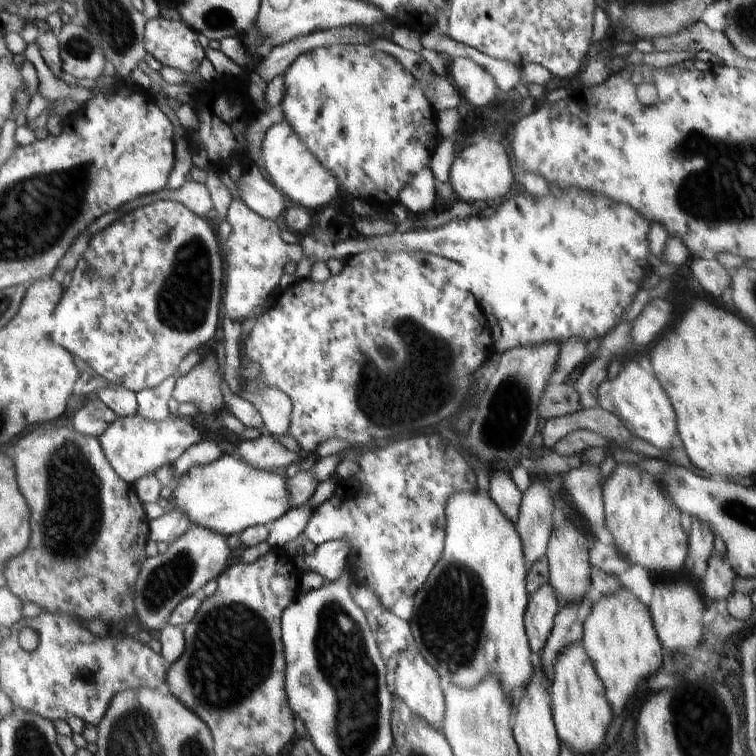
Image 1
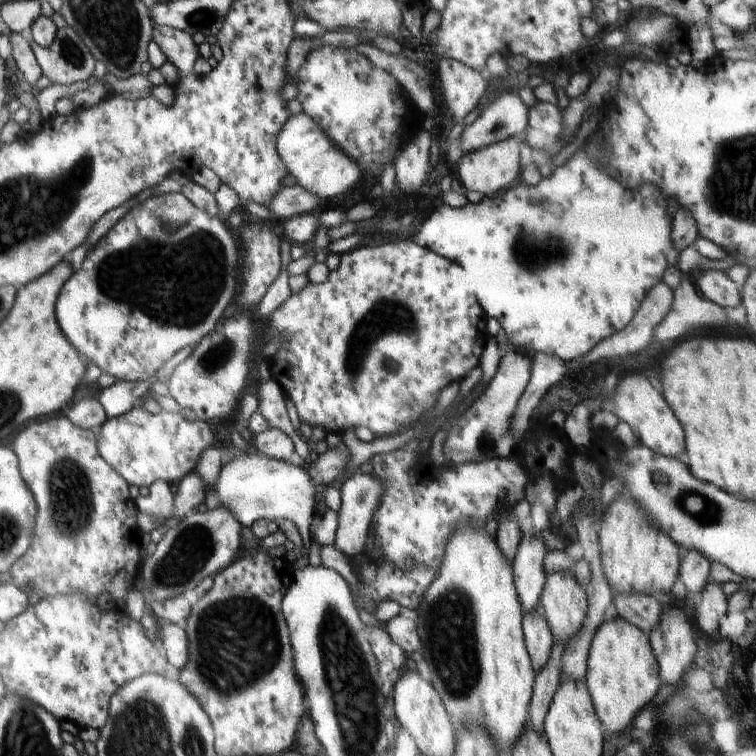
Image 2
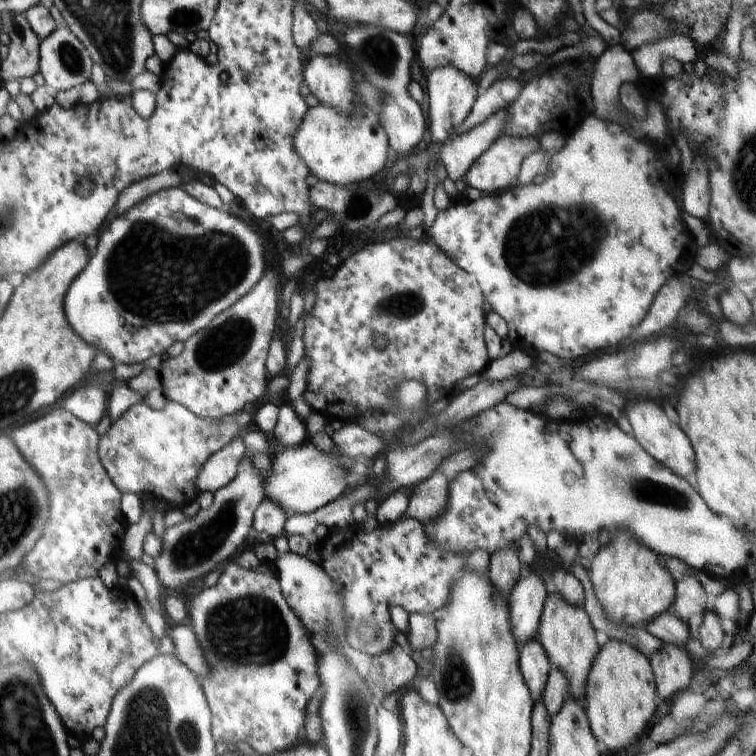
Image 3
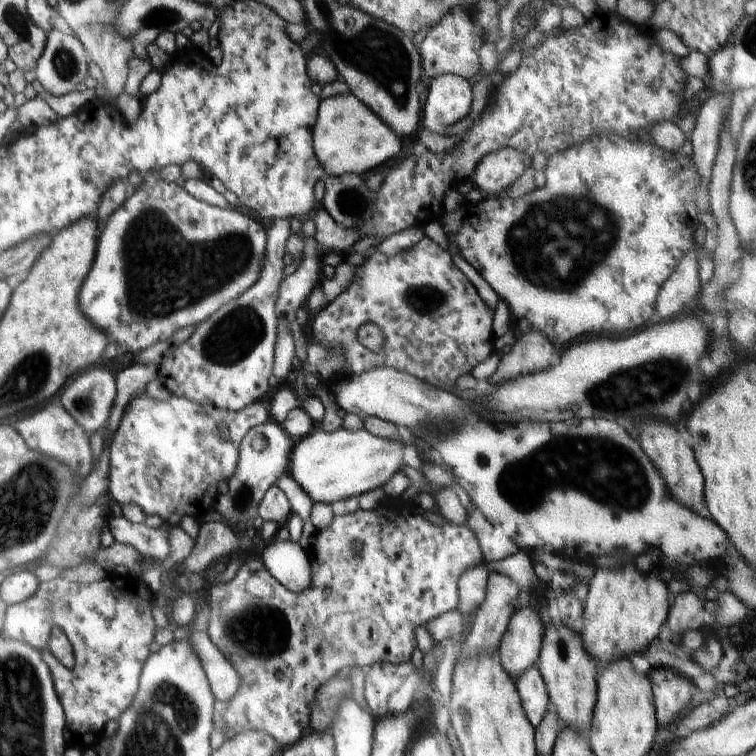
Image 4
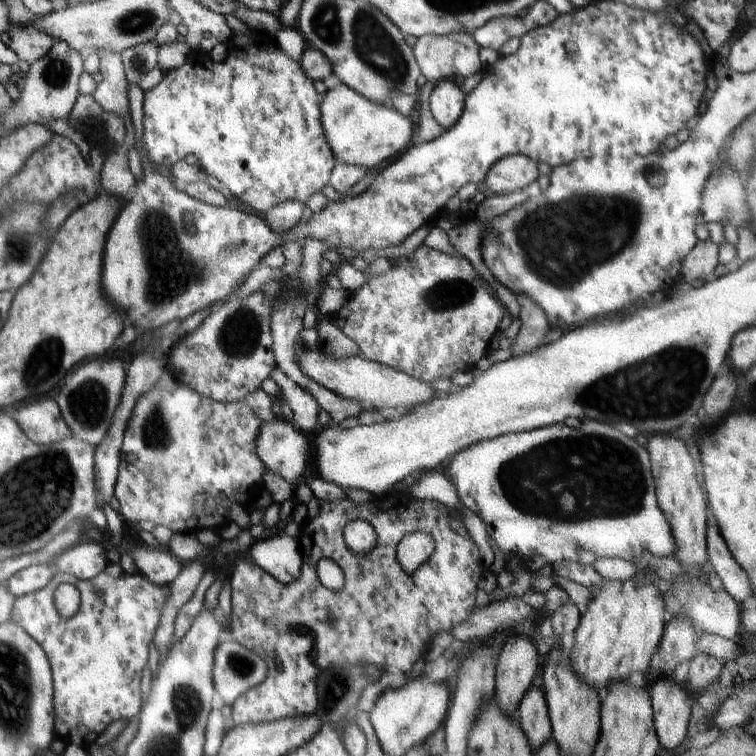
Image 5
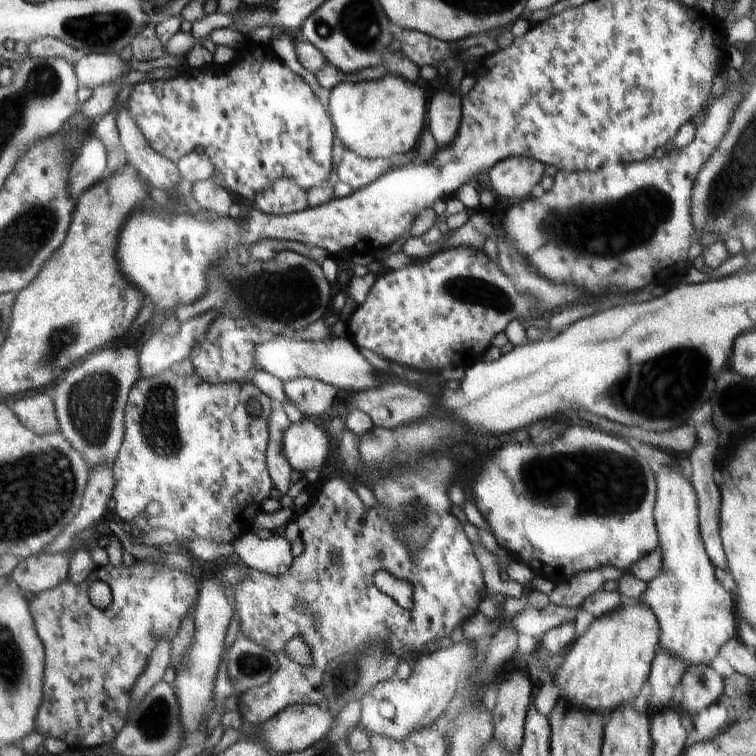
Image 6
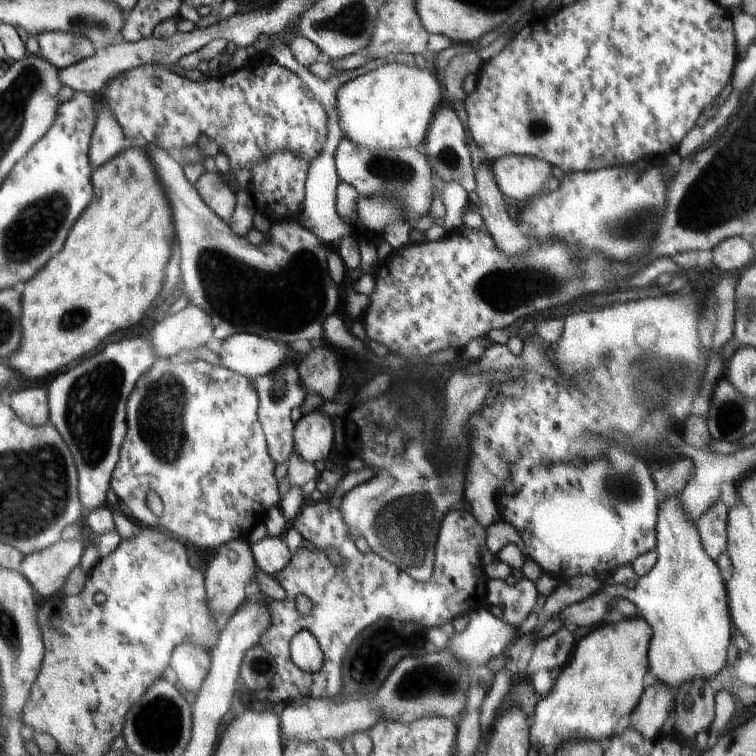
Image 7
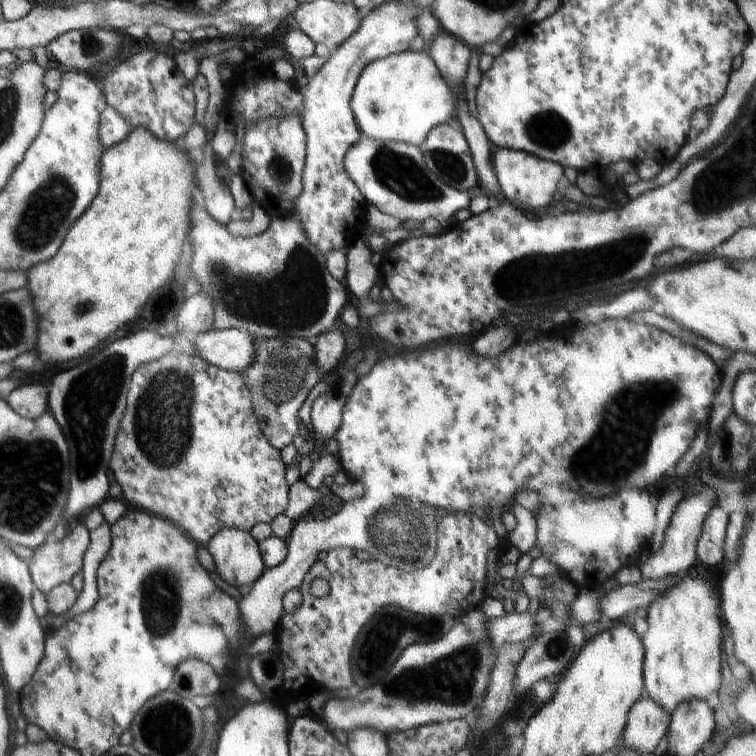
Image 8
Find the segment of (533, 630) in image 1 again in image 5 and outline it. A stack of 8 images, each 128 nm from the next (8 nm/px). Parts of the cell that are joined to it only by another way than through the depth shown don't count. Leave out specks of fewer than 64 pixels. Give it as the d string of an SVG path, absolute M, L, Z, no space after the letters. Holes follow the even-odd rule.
M534 685L526 691L518 703L515 718L533 750L544 744L544 741L552 740L547 702L543 690L538 686Z

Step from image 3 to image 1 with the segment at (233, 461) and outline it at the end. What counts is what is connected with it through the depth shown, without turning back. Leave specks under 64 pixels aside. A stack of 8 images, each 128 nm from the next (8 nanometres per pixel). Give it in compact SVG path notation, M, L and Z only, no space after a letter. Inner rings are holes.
M171 505L170 510L149 521L149 540L157 542L172 542L182 536L192 525L192 520L178 508Z

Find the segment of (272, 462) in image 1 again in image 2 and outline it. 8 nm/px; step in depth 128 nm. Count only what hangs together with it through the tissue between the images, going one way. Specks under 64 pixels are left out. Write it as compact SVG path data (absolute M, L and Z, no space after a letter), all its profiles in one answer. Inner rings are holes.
M268 428L255 435L252 443L261 455L268 458L278 459L288 464L298 464L298 461L302 460L294 449L292 439L280 429Z

